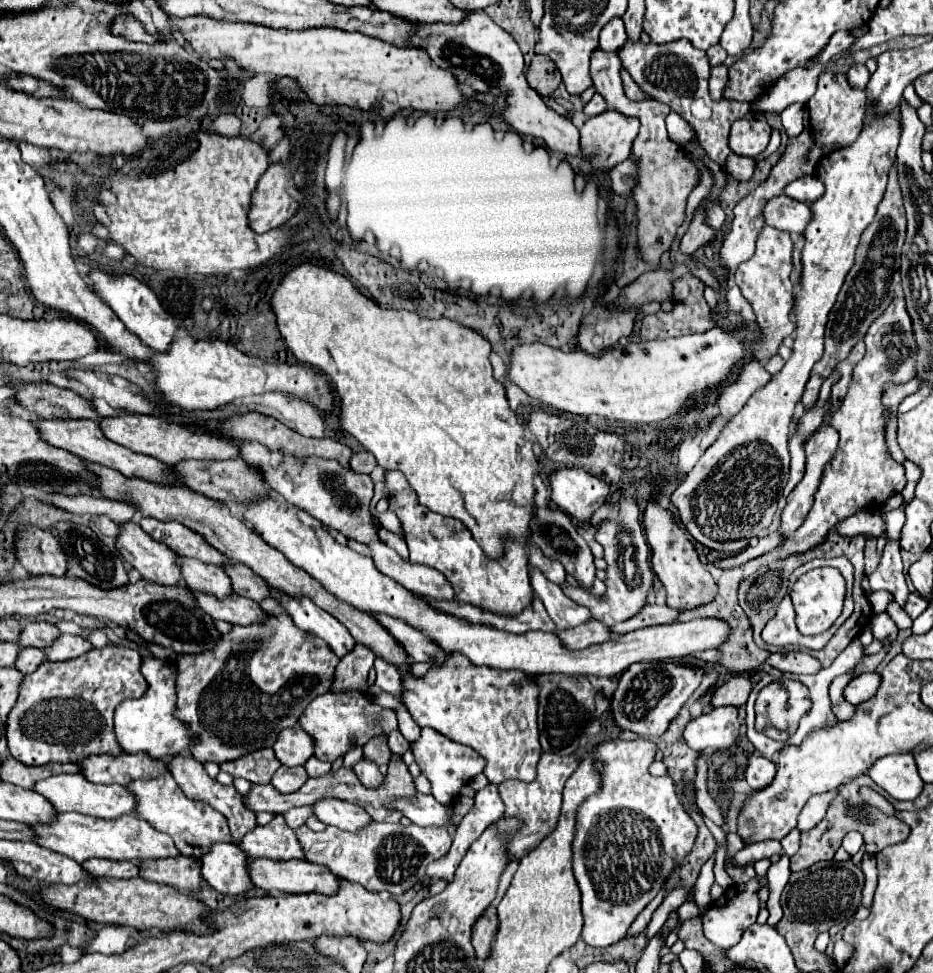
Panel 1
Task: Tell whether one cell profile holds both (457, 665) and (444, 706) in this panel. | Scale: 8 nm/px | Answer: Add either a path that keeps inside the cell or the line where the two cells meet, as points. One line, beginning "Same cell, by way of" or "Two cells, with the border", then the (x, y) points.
Same cell, by way of (442, 698)

